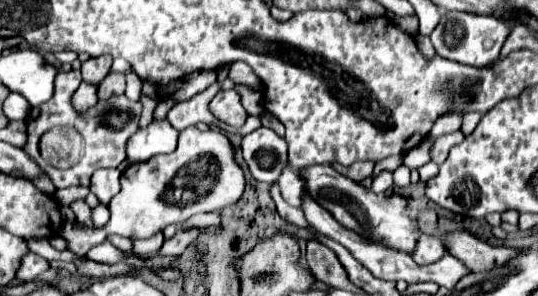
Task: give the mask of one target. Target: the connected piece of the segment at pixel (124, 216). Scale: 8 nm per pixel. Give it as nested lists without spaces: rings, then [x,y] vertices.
[[[190,126],[180,132],[178,146],[174,152],[158,154],[146,162],[132,164],[122,172],[122,190],[110,200],[110,222],[104,228],[88,230],[88,228],[80,228],[76,224],[66,222],[64,226],[60,226],[60,236],[66,240],[66,246],[70,252],[84,256],[90,248],[104,242],[106,236],[110,236],[110,234],[118,234],[118,236],[126,236],[126,238],[150,238],[150,236],[162,232],[168,224],[180,226],[182,222],[186,222],[190,216],[194,216],[198,212],[216,212],[216,210],[236,202],[240,198],[240,194],[244,192],[244,184],[246,184],[244,172],[234,162],[232,154],[234,154],[234,148],[228,142],[226,134],[214,132],[214,130],[202,132],[196,126]]]

